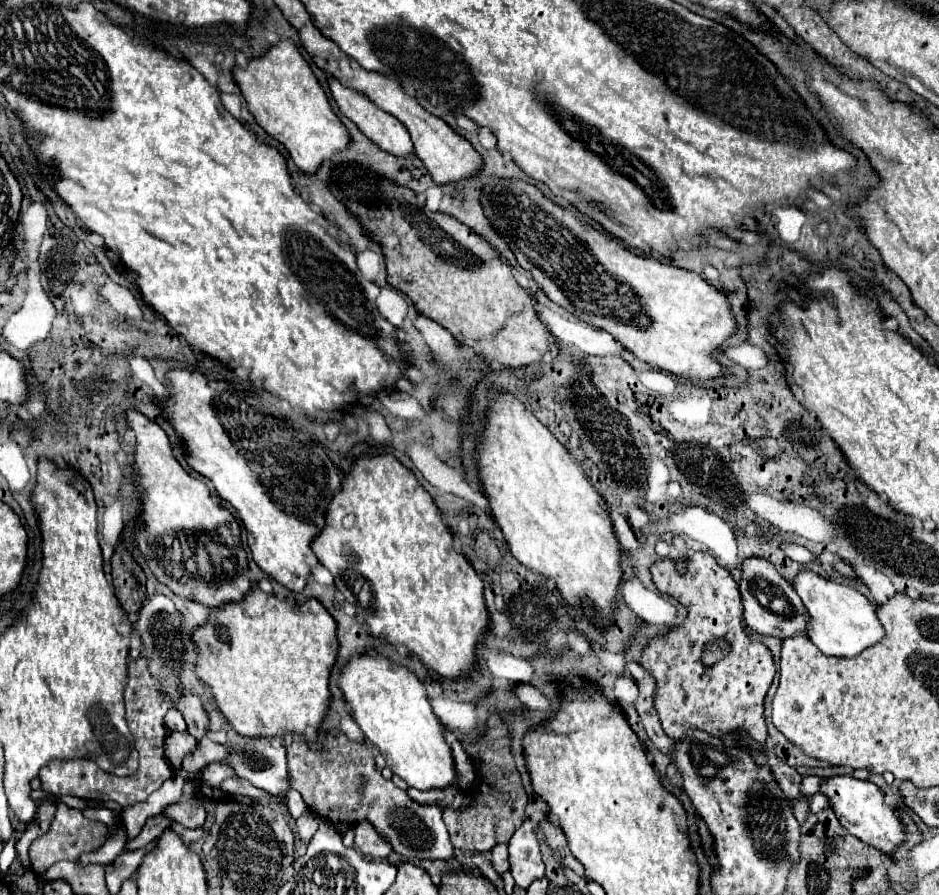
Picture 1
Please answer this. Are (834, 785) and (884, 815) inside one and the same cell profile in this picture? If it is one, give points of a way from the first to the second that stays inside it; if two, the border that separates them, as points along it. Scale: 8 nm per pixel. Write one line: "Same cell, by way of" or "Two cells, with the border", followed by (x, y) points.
Same cell, by way of (835, 784), (858, 798)

